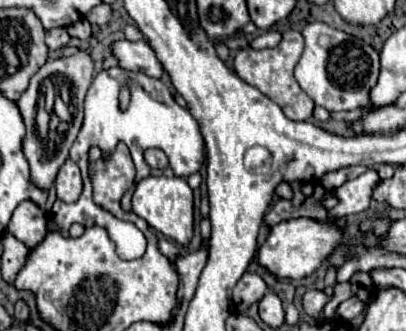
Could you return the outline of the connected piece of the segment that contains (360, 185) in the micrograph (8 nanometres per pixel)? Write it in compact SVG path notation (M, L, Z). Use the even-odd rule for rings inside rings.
M370 168L368 172L360 174L358 178L342 184L342 188L336 190L340 204L330 210L330 218L344 218L348 214L356 214L356 212L366 210L378 182L380 182L380 178L378 178L376 170Z

